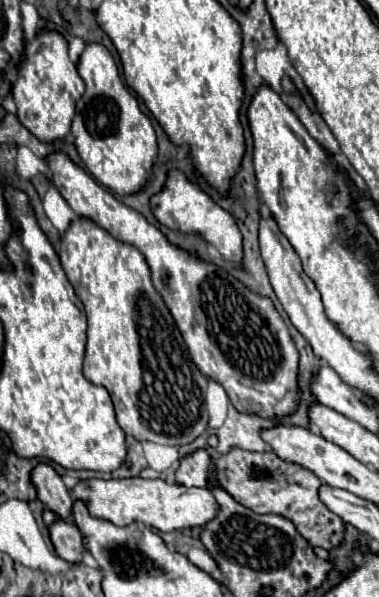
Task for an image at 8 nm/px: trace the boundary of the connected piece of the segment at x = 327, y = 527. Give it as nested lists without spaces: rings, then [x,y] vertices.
[[[232,450],[224,456],[212,458],[212,464],[216,468],[212,478],[242,506],[256,514],[278,514],[290,520],[312,546],[328,550],[342,542],[344,522],[318,500],[318,486],[322,482],[312,472],[280,460],[274,452]]]

